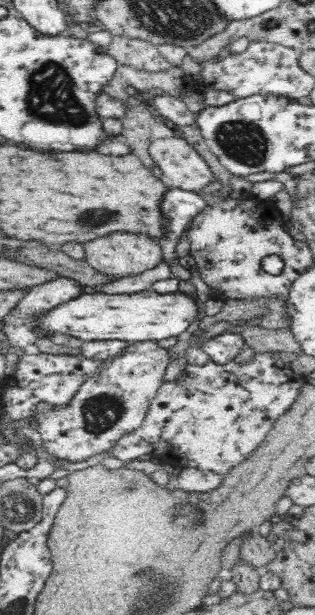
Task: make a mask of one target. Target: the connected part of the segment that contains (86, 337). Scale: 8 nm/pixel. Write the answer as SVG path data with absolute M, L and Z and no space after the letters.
M149 290L115 296L83 293L49 311L41 320L39 330L43 334L61 332L83 341L113 339L132 343L159 341L185 332L189 325L199 318L199 312L201 312L199 300L181 291L159 294Z

